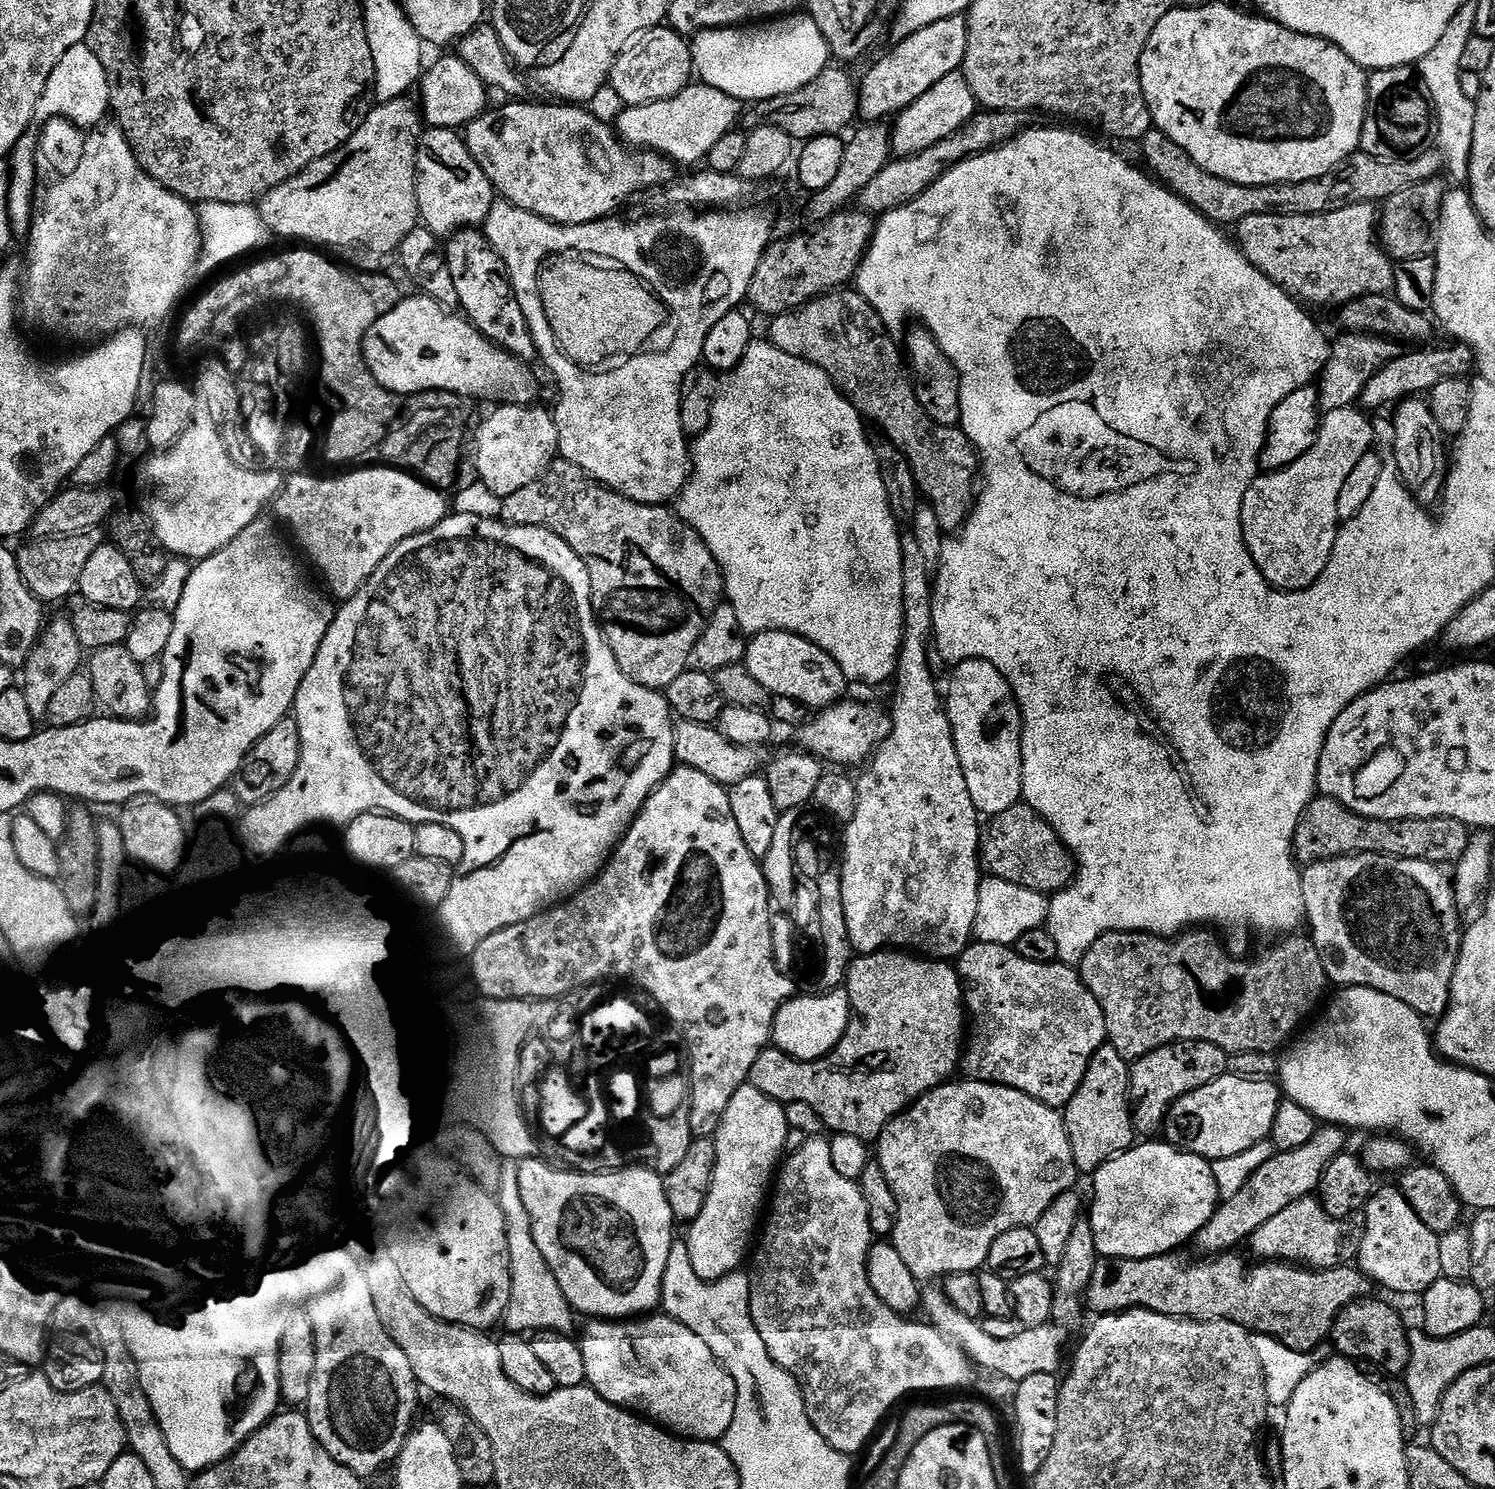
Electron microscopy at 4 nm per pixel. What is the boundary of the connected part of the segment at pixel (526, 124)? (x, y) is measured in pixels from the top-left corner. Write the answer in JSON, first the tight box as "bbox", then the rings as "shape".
{"bbox":[466,102,677,224],"shape":[[[504,102],[497,112],[486,110],[482,113],[473,124],[467,125],[466,139],[470,154],[474,154],[474,162],[478,162],[478,166],[482,166],[482,170],[486,174],[486,178],[490,178],[492,187],[507,203],[518,206],[522,210],[526,210],[535,216],[541,216],[547,220],[553,220],[556,224],[589,224],[595,220],[609,219],[620,207],[623,206],[624,200],[628,200],[631,196],[636,196],[639,192],[648,192],[651,188],[663,189],[665,186],[671,185],[677,179],[677,165],[669,160],[667,156],[659,152],[650,152],[631,147],[620,139],[615,127],[611,123],[608,124],[604,120],[599,120],[592,112],[587,112],[587,107],[577,106],[571,102],[548,102],[552,104],[520,104],[524,102]]]}

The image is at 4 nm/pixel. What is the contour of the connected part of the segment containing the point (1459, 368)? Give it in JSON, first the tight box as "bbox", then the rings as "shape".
{"bbox":[1359,342,1476,409],"shape":[[[1447,342],[1440,344],[1437,348],[1428,348],[1432,346],[1416,346],[1411,350],[1401,351],[1370,382],[1366,382],[1366,390],[1362,390],[1359,403],[1365,409],[1384,408],[1395,406],[1401,400],[1409,398],[1420,398],[1425,394],[1430,394],[1438,382],[1446,382],[1446,378],[1458,378],[1463,380],[1473,375],[1476,366],[1476,355],[1470,350],[1470,346],[1459,342]]]}

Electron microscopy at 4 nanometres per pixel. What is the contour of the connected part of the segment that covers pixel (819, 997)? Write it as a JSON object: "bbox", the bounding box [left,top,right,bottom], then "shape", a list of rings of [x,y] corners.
{"bbox":[772,988,852,1060],"shape":[[[844,988],[819,994],[793,995],[781,1006],[772,1027],[775,1047],[796,1060],[821,1060],[829,1056],[846,1034],[848,1022],[852,1019],[852,1002]]]}

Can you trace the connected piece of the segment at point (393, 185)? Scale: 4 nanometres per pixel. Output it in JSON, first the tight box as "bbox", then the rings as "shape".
{"bbox":[258,98,422,256],"shape":[[[401,98],[394,101],[377,103],[369,111],[368,117],[362,122],[362,126],[357,132],[346,141],[341,148],[326,154],[326,158],[318,158],[306,170],[302,170],[294,178],[282,182],[282,186],[274,186],[259,201],[258,209],[260,216],[264,219],[265,229],[276,236],[289,236],[296,242],[307,242],[312,246],[324,246],[320,244],[329,244],[332,248],[353,248],[356,252],[373,252],[376,256],[388,256],[397,251],[401,242],[418,226],[420,220],[420,211],[418,210],[418,198],[416,197],[416,151],[420,149],[420,137],[422,135],[422,113],[418,107],[417,101],[411,98]]]}

